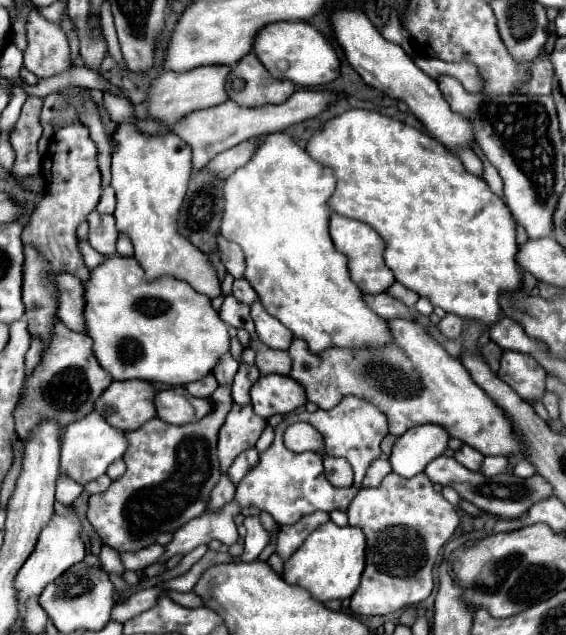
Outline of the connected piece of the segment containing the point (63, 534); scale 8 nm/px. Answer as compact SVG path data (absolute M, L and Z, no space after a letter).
M68 508L66 514L58 514L54 512L52 518L48 520L48 524L42 528L36 548L32 550L32 554L28 556L28 560L24 562L24 566L20 568L18 576L16 576L16 588L18 588L18 602L20 608L24 606L26 600L38 600L40 592L44 590L44 586L48 582L54 582L64 570L68 570L70 566L78 564L84 560L86 556L86 546L82 542L82 522L80 516L76 512L76 508Z

